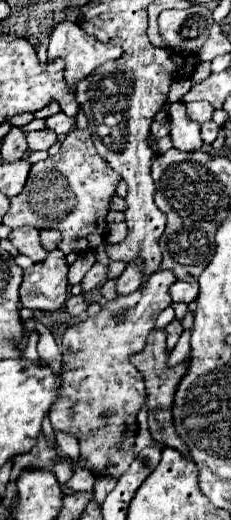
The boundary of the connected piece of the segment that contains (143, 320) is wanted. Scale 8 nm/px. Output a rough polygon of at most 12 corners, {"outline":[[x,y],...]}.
{"outline":[[173,272],[65,328],[49,418],[87,470],[121,476],[147,394],[129,356]]}

